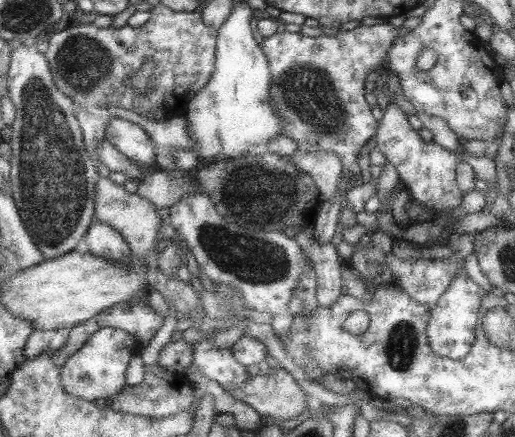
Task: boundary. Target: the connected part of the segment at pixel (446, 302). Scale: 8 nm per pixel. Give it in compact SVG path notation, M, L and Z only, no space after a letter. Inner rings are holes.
M463 268L458 270L457 276L449 283L447 290L437 299L433 308L429 309L426 338L433 354L453 360L459 360L467 354L474 339L479 302L485 294L480 286L469 280Z

